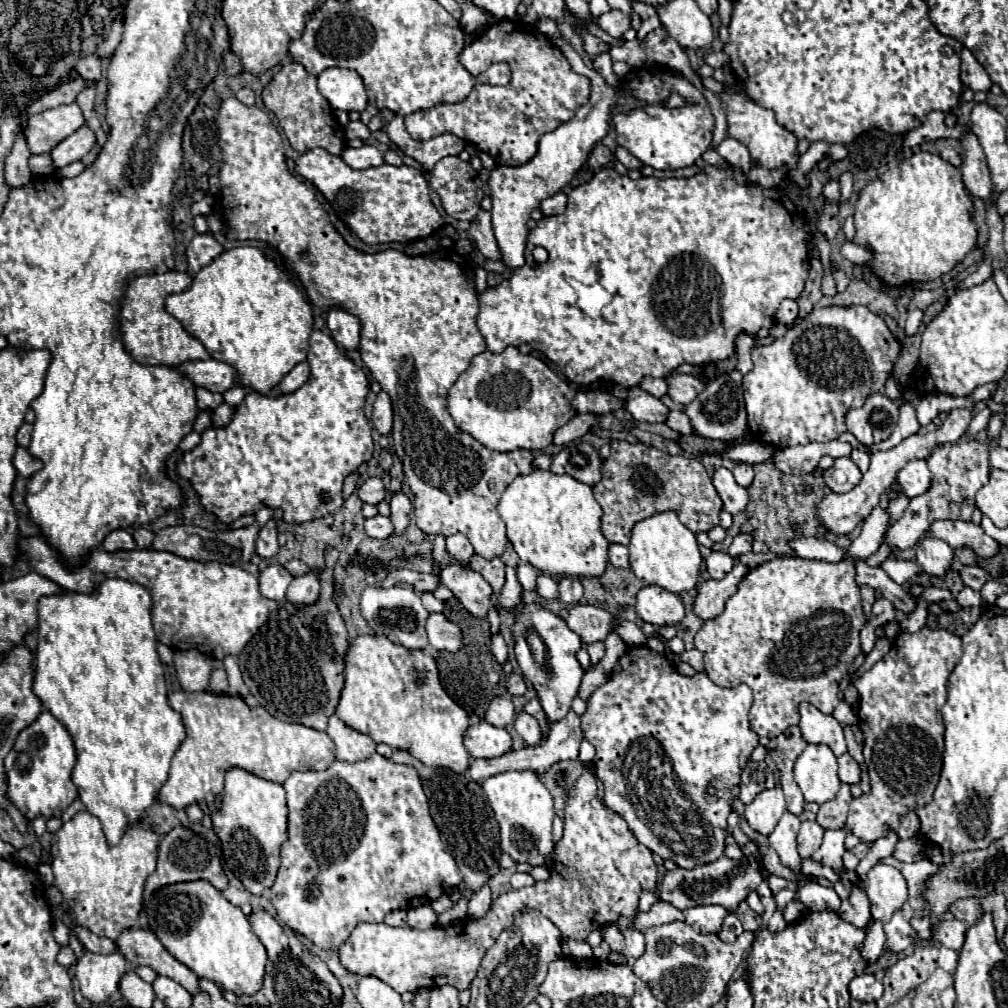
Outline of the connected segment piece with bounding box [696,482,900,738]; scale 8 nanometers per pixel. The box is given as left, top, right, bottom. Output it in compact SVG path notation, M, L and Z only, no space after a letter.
M896 482L880 494L878 506L864 518L862 532L846 548L846 558L840 562L822 562L822 560L804 560L800 556L776 556L770 562L764 562L748 572L740 582L738 592L728 598L726 610L706 620L696 634L696 648L704 654L704 670L708 678L724 688L734 688L738 684L748 684L754 692L754 704L750 712L750 728L758 736L774 738L784 732L788 726L798 724L800 702L810 702L824 714L832 714L838 704L838 684L852 668L854 658L860 654L860 630L866 624L866 616L860 602L860 586L856 584L856 560L866 560L880 548L884 534L890 526L888 494L900 492Z

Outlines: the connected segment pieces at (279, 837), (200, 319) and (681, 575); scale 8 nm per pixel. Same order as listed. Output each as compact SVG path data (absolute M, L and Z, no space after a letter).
M232 768L226 774L222 808L212 816L214 832L222 842L226 866L254 896L262 896L280 868L280 848L286 842L286 792L280 784Z
M238 246L222 252L210 266L198 272L196 282L192 282L188 290L166 298L166 312L170 312L190 336L200 340L214 360L226 362L236 370L238 386L248 386L262 396L266 396L296 364L306 360L310 346L308 336L314 322L312 306L302 290L272 260L252 246Z
M676 512L654 514L632 528L630 540L630 568L646 584L662 586L674 594L692 590L698 582L702 556L698 550L696 536L678 520Z

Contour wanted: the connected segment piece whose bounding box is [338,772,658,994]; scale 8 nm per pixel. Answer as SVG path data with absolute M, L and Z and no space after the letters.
M584 772L568 790L568 800L564 808L564 834L554 848L552 864L548 866L548 872L550 872L548 880L536 882L534 886L528 888L500 894L498 900L492 902L484 918L466 918L458 922L458 928L434 926L428 930L412 930L408 926L394 928L386 924L358 924L350 934L350 938L340 946L338 952L340 962L350 972L360 976L374 976L386 982L388 986L392 986L400 994L416 992L420 988L436 988L442 984L456 986L458 990L468 990L472 978L480 968L484 954L494 946L500 932L512 926L514 914L526 912L530 908L540 910L548 920L552 920L558 926L558 930L562 932L562 940L584 942L592 930L600 930L616 922L620 916L634 916L638 910L638 900L642 890L656 892L656 884L658 884L658 868L652 860L652 852L636 840L632 830L628 830L624 818L620 818L620 814L616 814L614 810L608 810L608 806L600 800L598 784L590 772Z

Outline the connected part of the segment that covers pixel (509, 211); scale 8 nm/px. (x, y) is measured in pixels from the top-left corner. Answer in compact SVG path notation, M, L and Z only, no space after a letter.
M540 20L538 22L538 30L542 34L546 34L560 50L562 54L568 58L570 66L584 74L586 78L590 78L592 82L592 94L590 100L580 106L574 114L572 120L560 124L558 128L554 128L552 132L546 132L540 138L538 144L538 152L536 156L522 164L522 166L496 166L490 172L490 198L492 198L492 228L494 228L494 236L502 254L502 262L508 268L520 268L524 266L524 248L526 248L526 238L528 238L528 226L526 222L530 220L530 214L534 208L540 206L540 202L548 196L554 196L556 192L560 192L562 186L566 186L572 176L580 170L580 166L588 160L590 150L606 136L608 128L610 128L610 116L614 110L618 112L630 112L634 108L644 106L642 100L638 100L630 90L622 90L622 88L614 88L610 86L594 68L588 68L582 58L574 52L574 48L570 46L570 42L566 42L560 32L558 32L558 24L552 20Z

